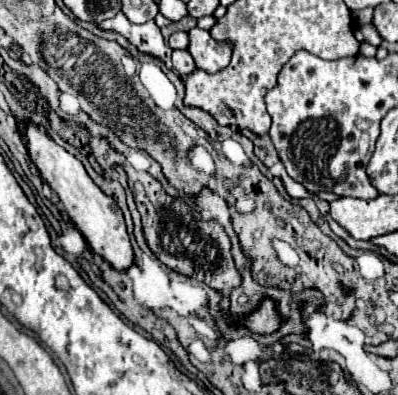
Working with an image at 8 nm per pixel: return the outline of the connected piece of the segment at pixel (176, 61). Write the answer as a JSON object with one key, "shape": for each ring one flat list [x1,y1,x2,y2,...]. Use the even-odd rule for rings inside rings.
{"shape":[[174,50,172,68,180,74,180,78,186,78,196,70,196,64,194,64,194,58,190,56,188,50]]}

